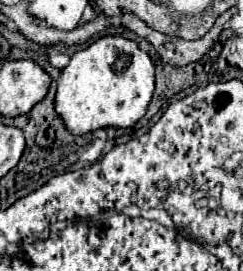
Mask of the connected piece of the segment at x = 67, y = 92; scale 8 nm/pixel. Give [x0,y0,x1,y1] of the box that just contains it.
[55,35,155,135]

